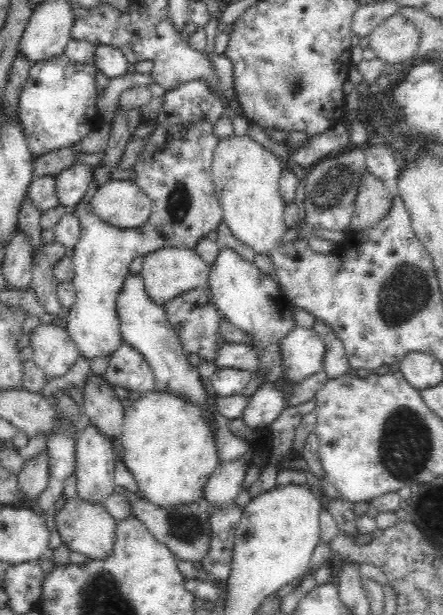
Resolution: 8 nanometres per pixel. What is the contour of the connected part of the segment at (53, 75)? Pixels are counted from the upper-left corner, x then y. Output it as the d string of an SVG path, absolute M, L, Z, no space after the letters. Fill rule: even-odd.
M65 54L32 64L19 95L17 116L34 159L47 152L69 148L98 128L95 78L97 70L94 65L71 61Z

